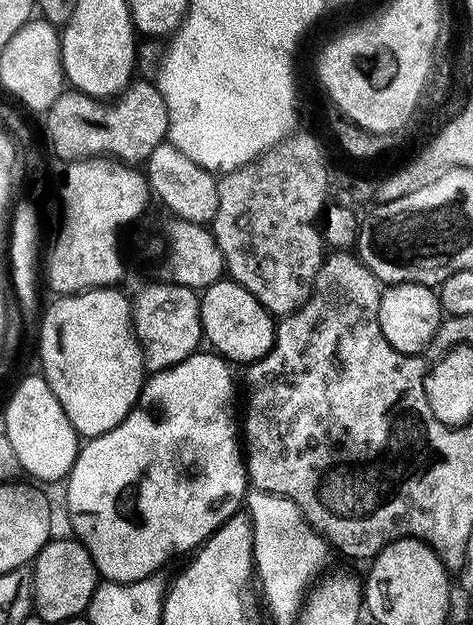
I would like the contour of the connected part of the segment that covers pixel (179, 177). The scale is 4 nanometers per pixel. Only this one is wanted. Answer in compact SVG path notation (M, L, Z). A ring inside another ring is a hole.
M171 143L154 147L154 155L150 155L146 162L146 176L151 190L155 196L156 193L160 196L173 218L203 226L216 218L219 205L217 178L209 169L203 169L201 165L194 163L194 159L182 155L178 147Z

